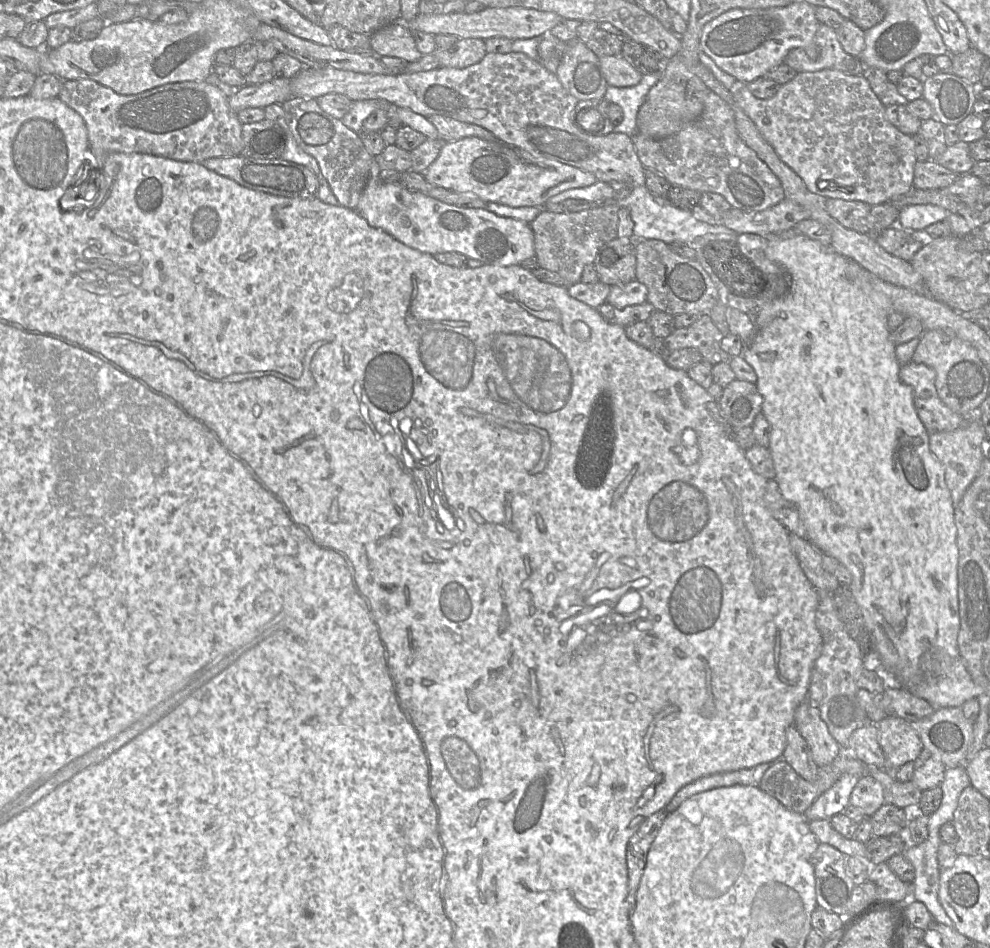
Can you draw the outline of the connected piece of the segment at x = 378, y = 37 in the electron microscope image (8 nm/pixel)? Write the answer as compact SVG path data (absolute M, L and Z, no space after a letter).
M401 21L386 25L369 37L375 56L402 58L408 63L415 62L422 56L416 47L412 31Z

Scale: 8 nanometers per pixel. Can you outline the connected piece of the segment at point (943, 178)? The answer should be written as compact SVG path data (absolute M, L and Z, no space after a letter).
M933 160L917 161L914 167L913 186L917 189L942 189L954 183L962 174L957 174Z

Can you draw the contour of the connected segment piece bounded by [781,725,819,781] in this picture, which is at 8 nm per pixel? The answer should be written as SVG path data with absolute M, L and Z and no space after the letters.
M790 725L786 730L786 747L781 759L805 780L814 781L816 779L819 767L812 759L808 744L795 725Z

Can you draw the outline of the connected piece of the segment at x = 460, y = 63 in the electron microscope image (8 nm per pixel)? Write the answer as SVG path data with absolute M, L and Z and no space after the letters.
M459 38L448 48L437 48L434 52L440 67L466 68L481 61L487 54L485 40Z

